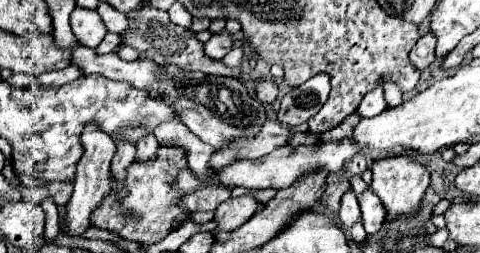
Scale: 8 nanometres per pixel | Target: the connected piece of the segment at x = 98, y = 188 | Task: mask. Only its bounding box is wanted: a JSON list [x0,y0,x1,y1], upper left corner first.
[66,124,116,236]

